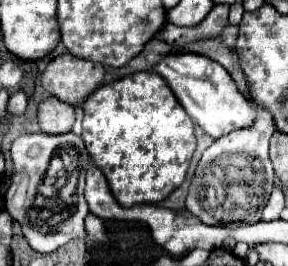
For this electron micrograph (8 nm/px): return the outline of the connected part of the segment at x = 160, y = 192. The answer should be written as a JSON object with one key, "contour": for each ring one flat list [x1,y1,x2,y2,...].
{"contour":[[134,72,100,86,84,102,82,140,122,206,156,204,176,190,196,150,194,122,156,72]]}

